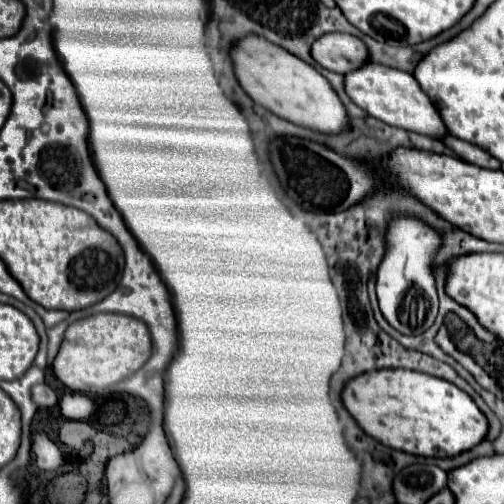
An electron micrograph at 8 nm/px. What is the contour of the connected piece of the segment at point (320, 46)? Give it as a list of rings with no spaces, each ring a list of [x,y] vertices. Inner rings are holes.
[[[330,33],[320,37],[312,45],[312,57],[324,69],[334,73],[350,73],[368,63],[368,47],[354,35],[348,33]]]

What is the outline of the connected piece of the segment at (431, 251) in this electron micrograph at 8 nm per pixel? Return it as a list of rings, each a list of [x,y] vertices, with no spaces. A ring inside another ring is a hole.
[[[396,215],[386,227],[386,251],[376,273],[376,295],[384,319],[404,335],[420,335],[432,327],[438,313],[434,257],[442,247],[442,233],[412,215]]]

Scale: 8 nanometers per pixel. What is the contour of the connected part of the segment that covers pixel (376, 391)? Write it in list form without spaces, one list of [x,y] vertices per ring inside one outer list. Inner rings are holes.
[[[384,369],[358,375],[344,387],[342,401],[370,437],[410,455],[456,457],[482,443],[490,429],[486,415],[468,393],[450,381],[408,369]]]

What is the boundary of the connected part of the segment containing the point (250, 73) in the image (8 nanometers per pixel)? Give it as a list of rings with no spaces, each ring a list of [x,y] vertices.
[[[248,35],[248,39],[240,39],[240,43],[232,47],[232,61],[244,91],[274,115],[326,135],[340,135],[348,127],[346,107],[328,79],[282,47],[276,47],[258,35]]]

